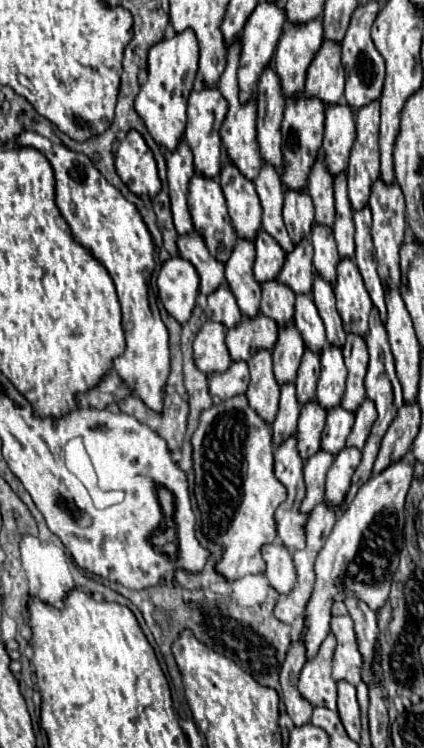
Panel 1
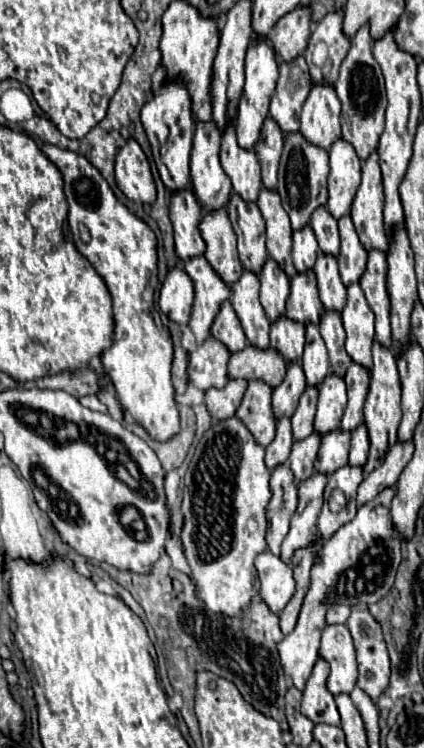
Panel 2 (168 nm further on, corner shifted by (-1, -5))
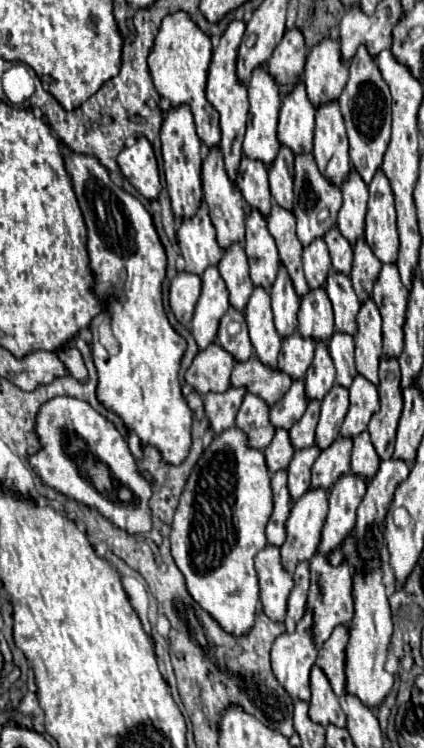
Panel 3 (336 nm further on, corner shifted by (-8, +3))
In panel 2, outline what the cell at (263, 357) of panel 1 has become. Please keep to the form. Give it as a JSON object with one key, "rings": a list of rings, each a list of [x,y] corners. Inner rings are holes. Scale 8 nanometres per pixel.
{"rings":[[[249,382],[243,402],[235,414],[261,446],[267,446],[275,438],[277,420],[271,410],[271,392],[273,390],[265,382]]]}

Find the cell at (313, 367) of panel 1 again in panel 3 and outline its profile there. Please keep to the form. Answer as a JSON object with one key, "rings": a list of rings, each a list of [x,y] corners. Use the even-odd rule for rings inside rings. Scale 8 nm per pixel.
{"rings":[[[310,400],[304,416],[290,428],[290,440],[292,440],[294,448],[312,446],[314,434],[316,434],[318,416],[320,416],[320,400]]]}

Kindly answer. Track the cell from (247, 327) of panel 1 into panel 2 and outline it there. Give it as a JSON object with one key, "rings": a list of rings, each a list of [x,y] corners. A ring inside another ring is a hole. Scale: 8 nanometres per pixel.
{"rings":[[[247,346],[241,352],[231,354],[229,358],[229,380],[261,380],[267,386],[275,388],[281,384],[281,378],[285,378],[287,364],[277,354],[277,350],[267,348],[259,350],[255,346]]]}

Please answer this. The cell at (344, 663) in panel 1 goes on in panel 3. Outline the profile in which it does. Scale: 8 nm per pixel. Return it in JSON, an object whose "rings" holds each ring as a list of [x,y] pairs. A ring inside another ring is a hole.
{"rings":[[[336,626],[332,636],[320,646],[316,664],[324,670],[336,696],[346,692],[346,646],[350,632],[346,626]]]}

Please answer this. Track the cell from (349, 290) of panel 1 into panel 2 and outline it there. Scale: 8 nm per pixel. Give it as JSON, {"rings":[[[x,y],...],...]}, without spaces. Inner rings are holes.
{"rings":[[[351,284],[347,288],[347,304],[341,312],[343,326],[347,332],[345,350],[353,362],[373,368],[371,364],[371,344],[373,344],[373,312],[363,296],[359,284]]]}

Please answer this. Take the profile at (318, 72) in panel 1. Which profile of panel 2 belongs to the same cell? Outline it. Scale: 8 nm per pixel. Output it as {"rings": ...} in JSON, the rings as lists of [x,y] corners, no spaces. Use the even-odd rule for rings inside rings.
{"rings":[[[329,84],[313,86],[301,112],[303,138],[323,150],[329,150],[333,142],[341,138],[341,102]]]}

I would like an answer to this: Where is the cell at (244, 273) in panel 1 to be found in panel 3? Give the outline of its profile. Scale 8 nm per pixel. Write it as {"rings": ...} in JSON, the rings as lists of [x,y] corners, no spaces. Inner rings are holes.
{"rings":[[[254,286],[254,292],[244,310],[244,318],[250,330],[250,342],[256,350],[256,356],[260,358],[260,362],[268,366],[276,366],[282,340],[272,320],[270,294],[266,288]]]}

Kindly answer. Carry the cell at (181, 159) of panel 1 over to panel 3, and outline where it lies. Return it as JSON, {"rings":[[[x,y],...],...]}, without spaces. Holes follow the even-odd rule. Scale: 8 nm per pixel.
{"rings":[[[204,202],[192,218],[182,220],[178,228],[178,244],[186,260],[186,270],[192,274],[202,274],[208,266],[216,266],[222,258],[222,248],[216,240],[216,230]]]}

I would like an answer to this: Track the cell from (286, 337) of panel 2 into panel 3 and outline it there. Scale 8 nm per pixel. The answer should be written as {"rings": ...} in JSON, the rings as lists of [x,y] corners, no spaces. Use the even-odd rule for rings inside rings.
{"rings":[[[290,334],[282,338],[282,348],[278,356],[278,368],[284,370],[292,380],[304,378],[312,358],[314,358],[314,340]]]}

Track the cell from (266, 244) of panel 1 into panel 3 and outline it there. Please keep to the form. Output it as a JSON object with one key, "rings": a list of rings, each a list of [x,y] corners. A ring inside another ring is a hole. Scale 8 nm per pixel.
{"rings":[[[280,266],[278,270],[270,294],[272,294],[272,312],[274,312],[274,324],[278,334],[288,336],[296,332],[296,310],[300,306],[300,298],[284,266]]]}

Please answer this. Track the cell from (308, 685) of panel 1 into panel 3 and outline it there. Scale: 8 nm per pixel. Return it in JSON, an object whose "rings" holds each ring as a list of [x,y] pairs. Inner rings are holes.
{"rings":[[[314,666],[310,672],[310,688],[312,688],[312,700],[310,700],[310,718],[322,726],[336,724],[346,726],[346,716],[338,704],[338,696],[328,686],[326,674]]]}

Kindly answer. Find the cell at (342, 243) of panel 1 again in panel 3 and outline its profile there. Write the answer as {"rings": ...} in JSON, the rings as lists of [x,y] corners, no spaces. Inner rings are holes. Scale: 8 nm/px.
{"rings":[[[358,238],[352,248],[354,248],[354,262],[352,262],[350,278],[358,298],[364,300],[364,298],[370,298],[372,294],[372,286],[374,286],[376,274],[380,272],[382,262],[372,254],[364,238]]]}

